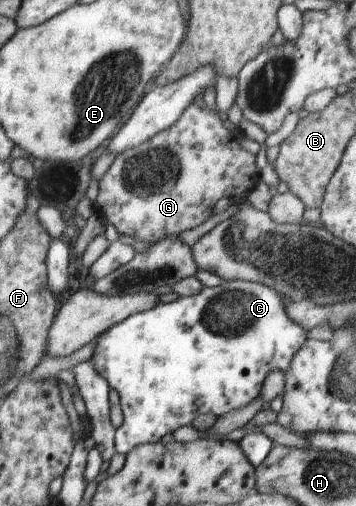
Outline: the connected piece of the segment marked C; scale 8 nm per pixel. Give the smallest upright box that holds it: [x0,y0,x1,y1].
[90,280,306,455]

